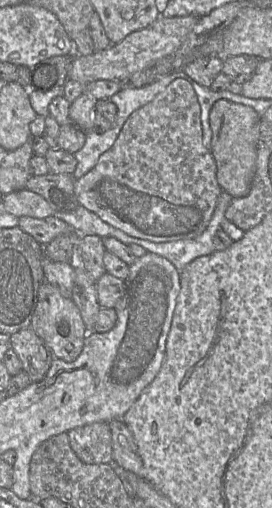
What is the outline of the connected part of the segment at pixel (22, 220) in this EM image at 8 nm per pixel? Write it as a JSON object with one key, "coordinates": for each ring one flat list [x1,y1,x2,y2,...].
{"coordinates":[[55,215,42,219,19,217,18,226,42,246,49,244,58,236,75,232,66,222]]}

